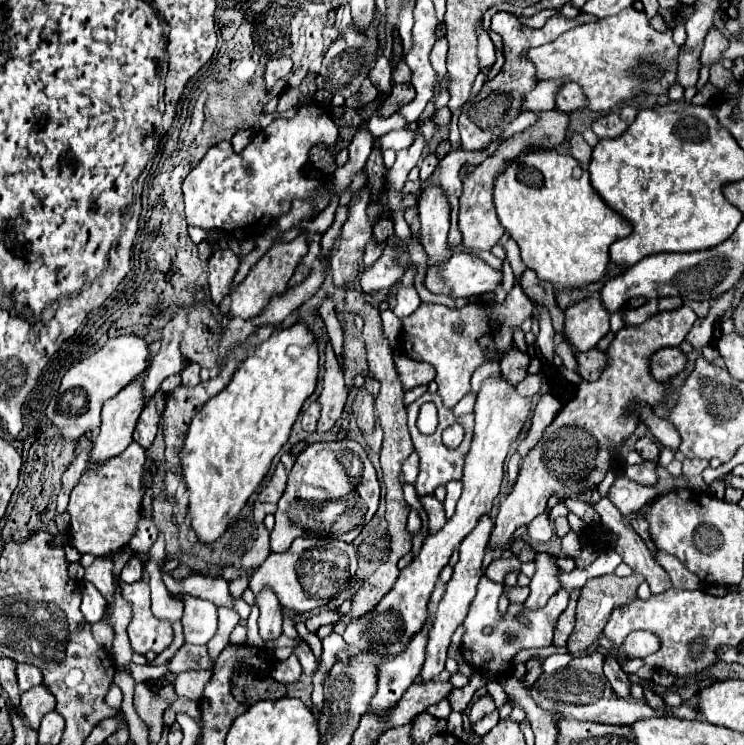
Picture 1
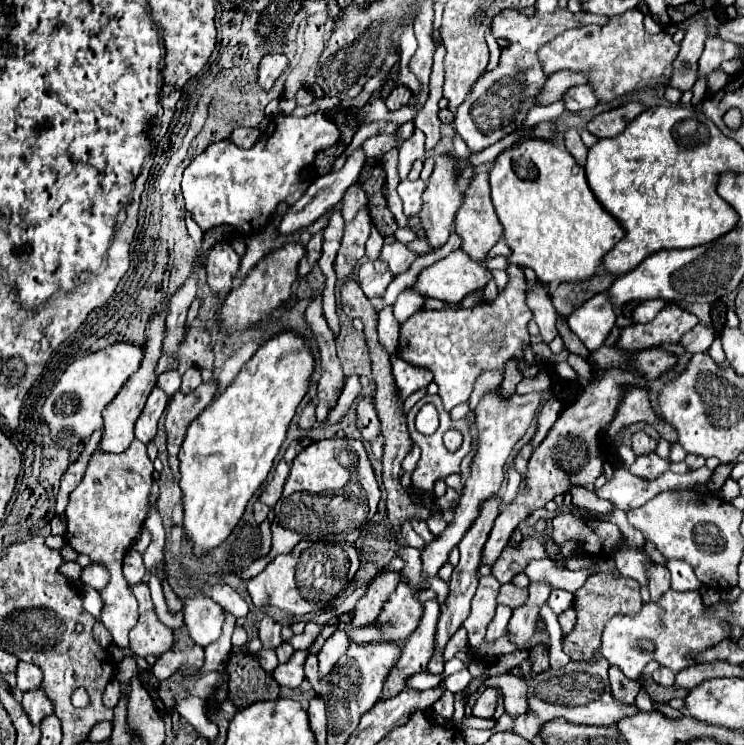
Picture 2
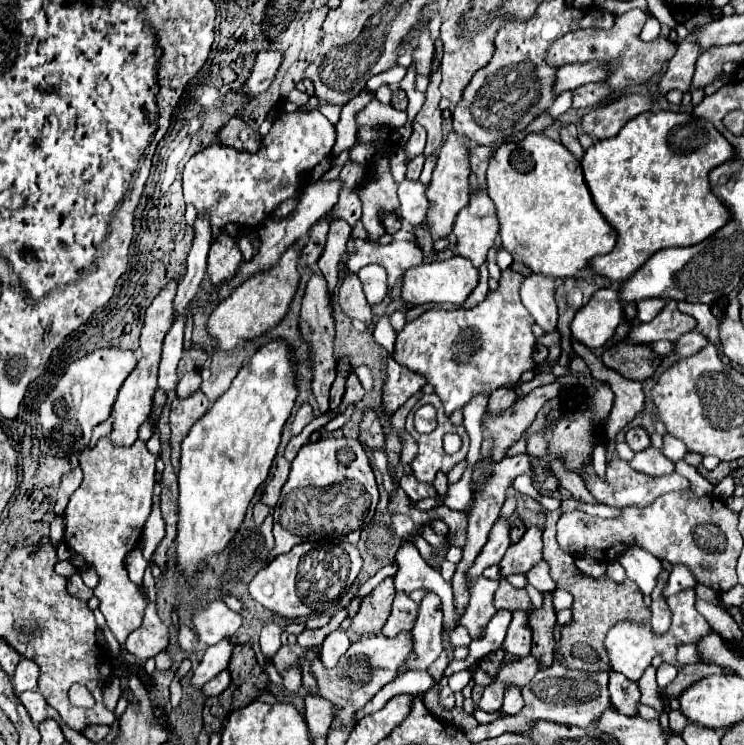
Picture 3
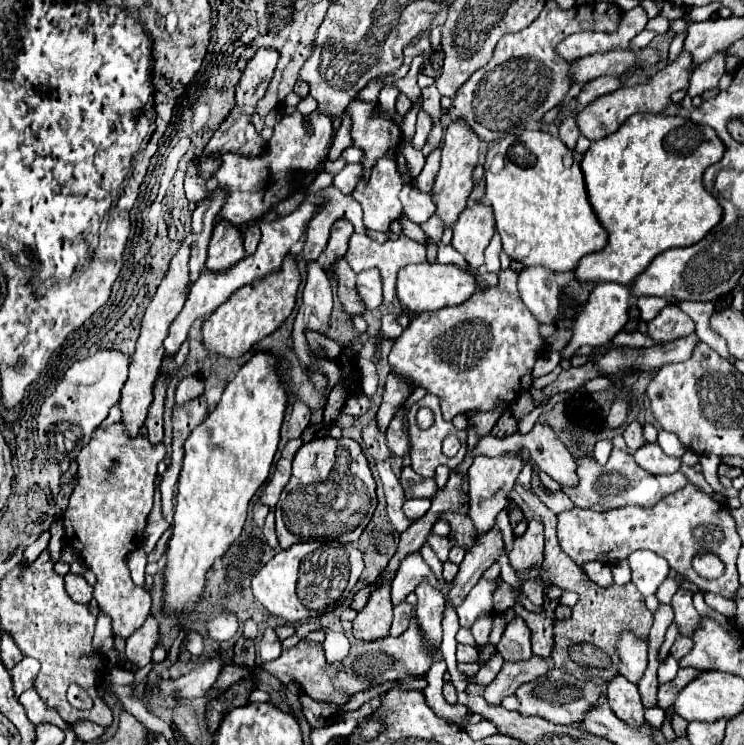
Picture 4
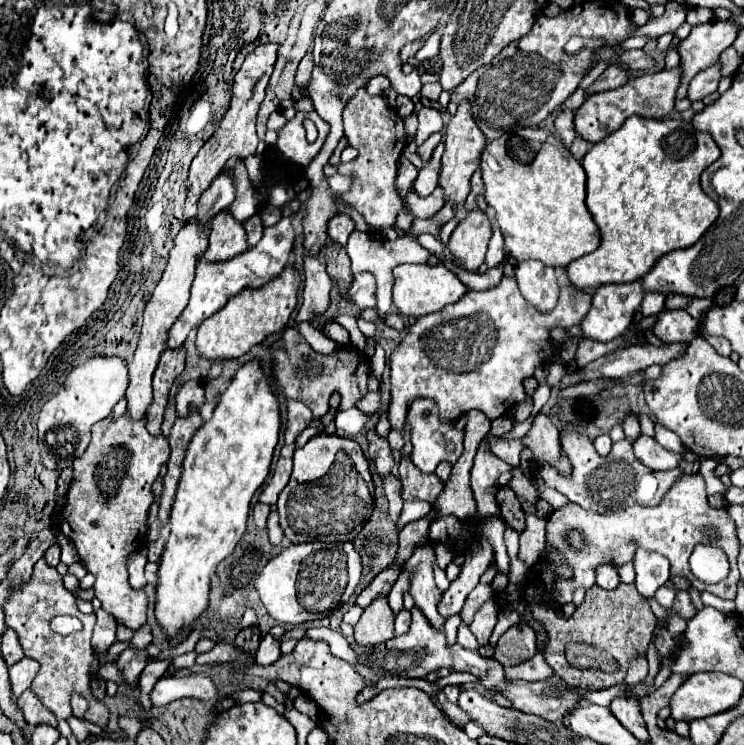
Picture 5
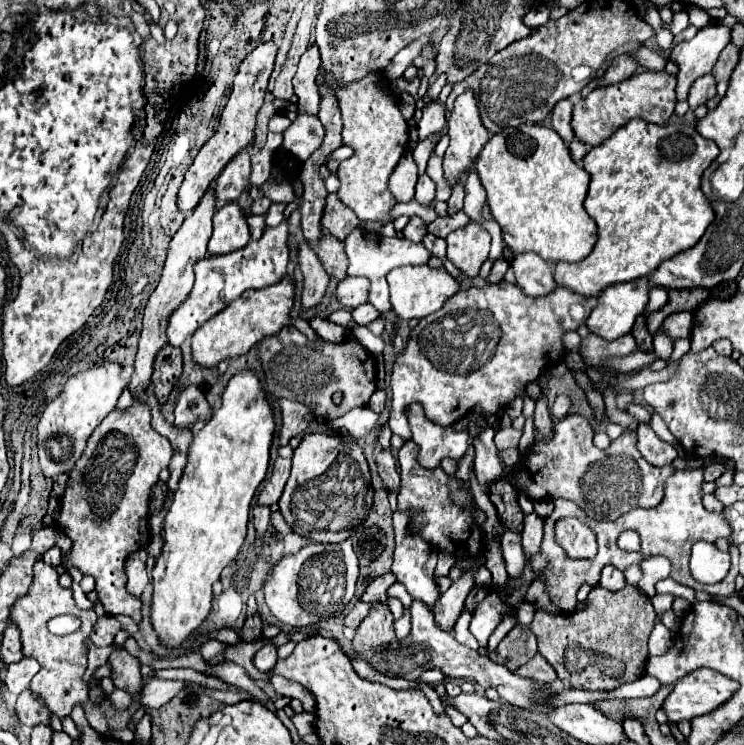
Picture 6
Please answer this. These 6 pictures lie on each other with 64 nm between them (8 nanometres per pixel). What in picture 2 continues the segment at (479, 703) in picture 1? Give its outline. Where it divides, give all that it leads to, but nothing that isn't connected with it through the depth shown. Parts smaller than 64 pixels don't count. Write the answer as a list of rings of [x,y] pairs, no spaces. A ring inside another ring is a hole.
[[[486,688],[480,698],[476,700],[472,714],[478,718],[490,718],[494,716],[494,710],[498,706],[498,688]]]

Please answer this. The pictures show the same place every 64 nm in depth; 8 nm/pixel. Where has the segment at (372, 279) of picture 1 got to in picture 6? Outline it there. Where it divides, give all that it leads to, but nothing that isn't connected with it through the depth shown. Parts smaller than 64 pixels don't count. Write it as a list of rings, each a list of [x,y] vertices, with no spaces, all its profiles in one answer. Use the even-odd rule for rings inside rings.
[[[346,276],[336,288],[336,300],[338,300],[338,304],[342,304],[346,308],[356,308],[358,304],[368,302],[366,300],[366,288],[368,288],[366,280]]]

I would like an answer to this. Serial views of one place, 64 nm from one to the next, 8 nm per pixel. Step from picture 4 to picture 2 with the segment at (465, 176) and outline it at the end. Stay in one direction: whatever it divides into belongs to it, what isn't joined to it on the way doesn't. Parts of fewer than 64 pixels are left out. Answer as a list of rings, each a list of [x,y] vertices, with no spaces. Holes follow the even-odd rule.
[[[446,152],[446,154],[436,158],[434,172],[428,180],[428,186],[426,186],[424,194],[422,194],[424,206],[422,206],[422,212],[420,212],[422,228],[426,230],[426,240],[432,248],[444,246],[444,242],[452,234],[454,216],[456,216],[460,204],[464,202],[464,186],[460,184],[460,178],[462,178],[462,168],[458,168],[458,158],[452,152]]]

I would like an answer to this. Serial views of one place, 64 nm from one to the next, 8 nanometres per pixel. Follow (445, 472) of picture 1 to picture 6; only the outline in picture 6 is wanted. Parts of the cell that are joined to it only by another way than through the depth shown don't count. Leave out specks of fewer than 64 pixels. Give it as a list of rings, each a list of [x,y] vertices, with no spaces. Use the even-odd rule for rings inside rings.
[[[412,404],[408,414],[412,440],[420,446],[418,462],[424,468],[436,468],[444,458],[460,460],[468,452],[468,432],[456,432],[452,426],[438,426],[426,420],[422,406]]]

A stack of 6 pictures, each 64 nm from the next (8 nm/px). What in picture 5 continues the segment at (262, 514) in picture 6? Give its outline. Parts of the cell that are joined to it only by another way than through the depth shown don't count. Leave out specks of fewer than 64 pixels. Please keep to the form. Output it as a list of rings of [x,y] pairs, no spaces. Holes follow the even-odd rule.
[[[256,504],[256,506],[254,506],[254,524],[256,524],[258,528],[266,528],[268,514],[270,514],[270,508],[268,508],[266,504]]]

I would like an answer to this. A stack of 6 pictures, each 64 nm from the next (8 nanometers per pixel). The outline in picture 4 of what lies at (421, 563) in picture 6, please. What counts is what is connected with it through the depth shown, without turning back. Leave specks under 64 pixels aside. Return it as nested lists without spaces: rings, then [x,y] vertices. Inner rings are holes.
[[[404,500],[404,514],[408,520],[422,518],[430,508],[430,500]],[[426,580],[420,582],[414,590],[418,596],[416,604],[416,616],[418,624],[422,628],[422,634],[426,636],[426,642],[430,648],[438,648],[442,640],[442,612],[444,612],[444,594],[436,590]]]

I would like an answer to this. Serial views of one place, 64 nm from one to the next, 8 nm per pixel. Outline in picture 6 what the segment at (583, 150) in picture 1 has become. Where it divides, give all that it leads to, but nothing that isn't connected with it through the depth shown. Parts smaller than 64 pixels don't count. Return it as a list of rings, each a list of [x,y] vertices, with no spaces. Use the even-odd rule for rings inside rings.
[[[564,98],[560,100],[552,110],[552,128],[562,136],[562,140],[570,142],[574,138],[570,128],[570,116],[572,116],[572,100]]]

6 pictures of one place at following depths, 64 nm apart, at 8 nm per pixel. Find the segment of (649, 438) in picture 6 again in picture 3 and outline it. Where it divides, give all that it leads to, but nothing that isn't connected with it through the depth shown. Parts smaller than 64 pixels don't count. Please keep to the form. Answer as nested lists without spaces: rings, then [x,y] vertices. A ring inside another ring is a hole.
[[[648,446],[632,458],[630,466],[634,466],[638,472],[646,472],[648,476],[666,476],[674,472],[674,462],[668,460],[658,448]]]

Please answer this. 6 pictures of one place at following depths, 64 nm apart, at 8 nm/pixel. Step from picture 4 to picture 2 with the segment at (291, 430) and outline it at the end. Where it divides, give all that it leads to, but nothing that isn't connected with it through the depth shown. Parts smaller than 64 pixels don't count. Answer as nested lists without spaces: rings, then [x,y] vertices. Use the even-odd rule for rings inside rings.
[[[306,404],[306,408],[302,410],[300,414],[300,420],[298,420],[298,428],[300,430],[310,430],[316,422],[316,414],[314,414],[314,404]]]

